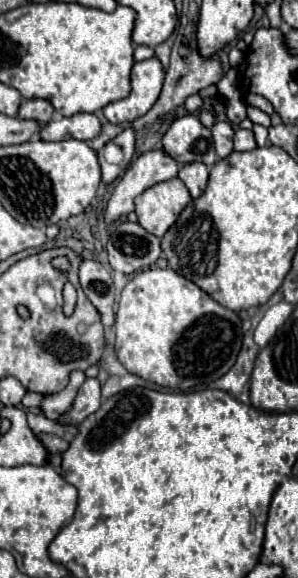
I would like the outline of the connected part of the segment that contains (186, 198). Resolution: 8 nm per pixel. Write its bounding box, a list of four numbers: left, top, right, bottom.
[135,177,191,239]

